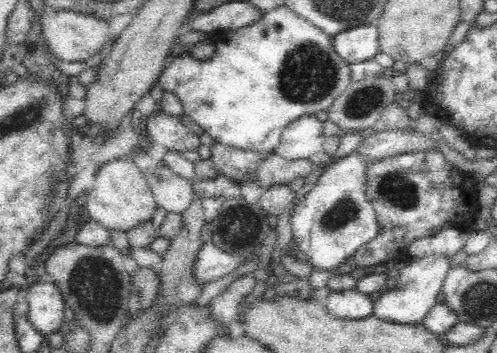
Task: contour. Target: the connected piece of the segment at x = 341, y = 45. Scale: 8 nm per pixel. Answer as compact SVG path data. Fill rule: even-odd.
M363 24L333 36L335 50L349 63L367 61L380 53L378 27Z

